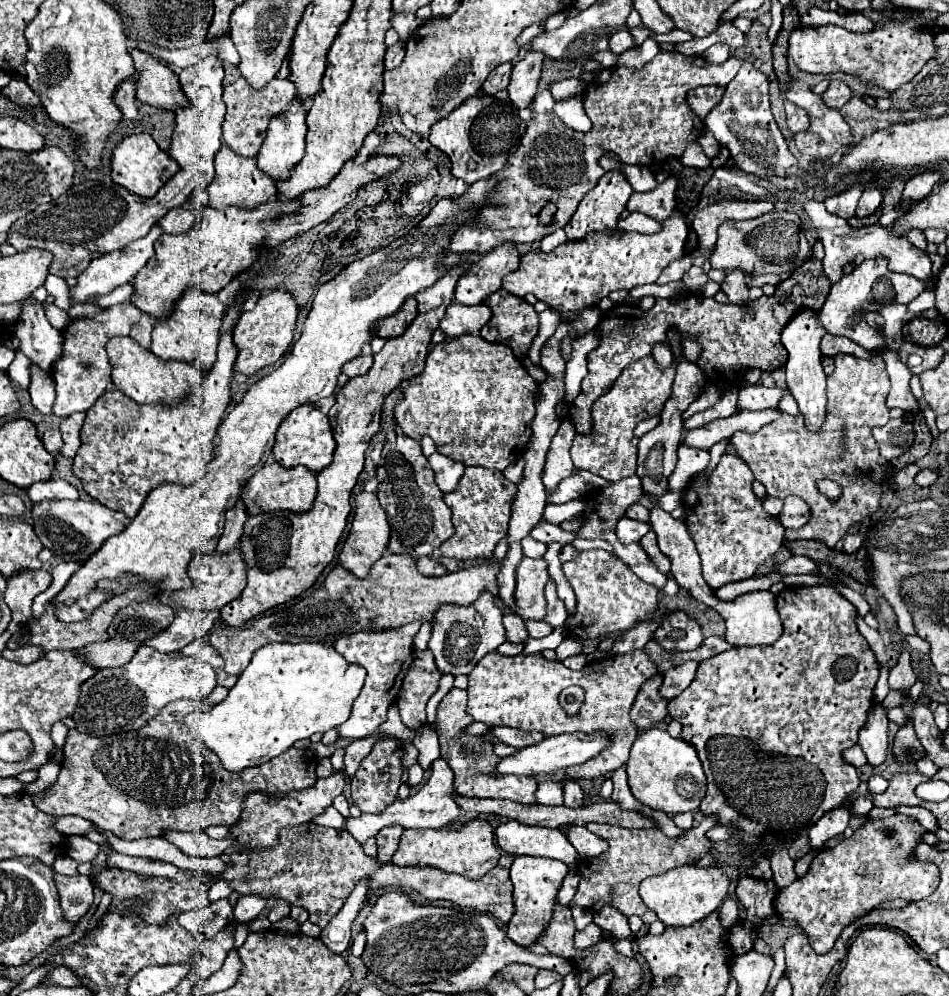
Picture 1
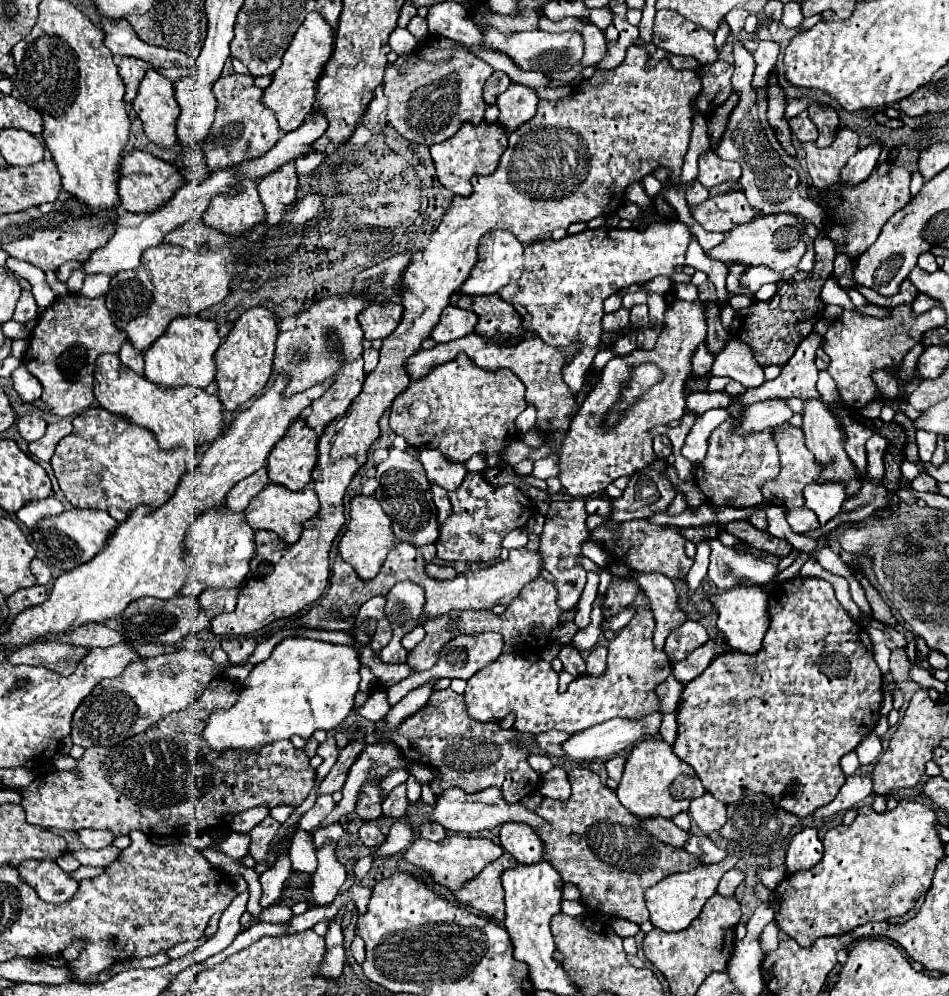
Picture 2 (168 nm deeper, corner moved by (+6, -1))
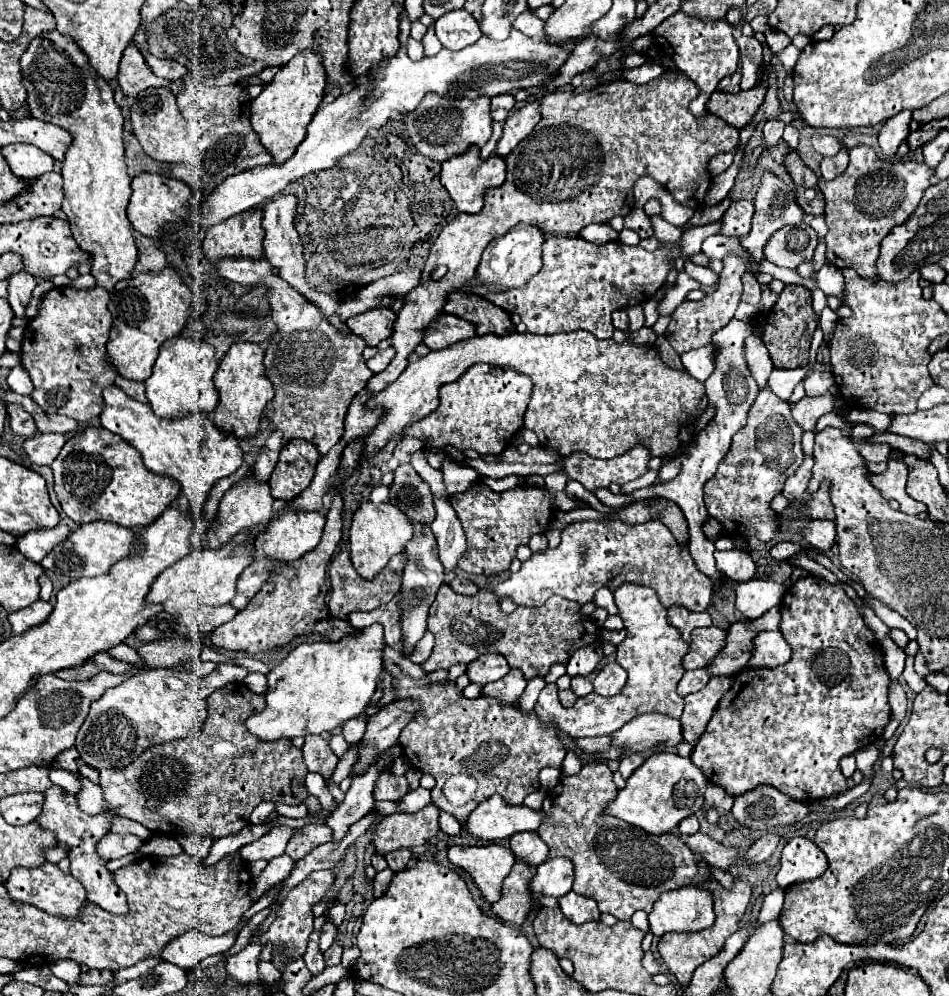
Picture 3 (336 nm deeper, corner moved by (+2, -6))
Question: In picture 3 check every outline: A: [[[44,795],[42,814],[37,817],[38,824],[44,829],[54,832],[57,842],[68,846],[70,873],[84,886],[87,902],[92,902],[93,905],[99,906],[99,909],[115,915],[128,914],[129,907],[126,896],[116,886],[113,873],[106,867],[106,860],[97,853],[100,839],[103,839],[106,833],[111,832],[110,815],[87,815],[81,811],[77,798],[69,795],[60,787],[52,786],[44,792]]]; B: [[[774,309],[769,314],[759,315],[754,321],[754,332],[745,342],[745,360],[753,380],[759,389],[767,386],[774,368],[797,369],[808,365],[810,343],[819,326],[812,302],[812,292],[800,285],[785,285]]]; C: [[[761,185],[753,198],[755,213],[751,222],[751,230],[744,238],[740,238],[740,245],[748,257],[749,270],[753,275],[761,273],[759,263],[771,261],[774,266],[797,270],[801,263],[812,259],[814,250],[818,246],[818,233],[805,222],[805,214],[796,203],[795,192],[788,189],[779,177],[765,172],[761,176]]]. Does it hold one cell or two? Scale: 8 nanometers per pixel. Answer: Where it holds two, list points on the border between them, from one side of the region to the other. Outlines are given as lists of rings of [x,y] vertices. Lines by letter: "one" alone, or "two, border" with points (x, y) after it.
A: one
B: two, border (754, 330), (767, 348), (775, 367)
C: two, border (804, 222), (785, 225), (774, 232), (767, 240), (763, 249), (765, 259)

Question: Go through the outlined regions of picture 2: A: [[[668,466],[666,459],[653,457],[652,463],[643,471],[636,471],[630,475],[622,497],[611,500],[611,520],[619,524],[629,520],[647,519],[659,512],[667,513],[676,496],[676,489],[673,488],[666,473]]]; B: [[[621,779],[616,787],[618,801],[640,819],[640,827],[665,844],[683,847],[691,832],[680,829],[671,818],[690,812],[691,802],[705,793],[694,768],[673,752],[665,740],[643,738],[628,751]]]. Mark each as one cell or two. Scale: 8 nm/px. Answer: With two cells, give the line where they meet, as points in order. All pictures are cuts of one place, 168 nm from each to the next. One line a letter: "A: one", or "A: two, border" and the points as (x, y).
A: one
B: two, border (640, 819), (653, 817), (670, 819)

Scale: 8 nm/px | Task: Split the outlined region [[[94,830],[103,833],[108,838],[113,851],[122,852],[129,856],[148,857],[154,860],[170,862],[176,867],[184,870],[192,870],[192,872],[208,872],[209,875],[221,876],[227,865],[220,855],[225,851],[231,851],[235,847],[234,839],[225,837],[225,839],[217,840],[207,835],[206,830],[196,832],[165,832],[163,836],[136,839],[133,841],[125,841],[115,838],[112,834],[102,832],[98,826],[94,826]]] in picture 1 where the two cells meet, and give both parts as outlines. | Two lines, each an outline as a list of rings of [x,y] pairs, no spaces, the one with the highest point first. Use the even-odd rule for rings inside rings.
[[[98,826],[94,830],[103,833],[108,838],[113,851],[122,852],[129,856],[148,857],[154,860],[170,862],[176,867],[192,872],[208,872],[209,875],[221,876],[227,865],[220,857],[192,857],[185,855],[173,843],[167,841],[165,837],[149,837],[125,841],[115,838],[112,834],[102,832]]]
[[[206,830],[196,832],[165,832],[163,837],[173,843],[185,855],[192,857],[220,857],[235,847],[234,839],[225,837],[217,840],[207,835]]]

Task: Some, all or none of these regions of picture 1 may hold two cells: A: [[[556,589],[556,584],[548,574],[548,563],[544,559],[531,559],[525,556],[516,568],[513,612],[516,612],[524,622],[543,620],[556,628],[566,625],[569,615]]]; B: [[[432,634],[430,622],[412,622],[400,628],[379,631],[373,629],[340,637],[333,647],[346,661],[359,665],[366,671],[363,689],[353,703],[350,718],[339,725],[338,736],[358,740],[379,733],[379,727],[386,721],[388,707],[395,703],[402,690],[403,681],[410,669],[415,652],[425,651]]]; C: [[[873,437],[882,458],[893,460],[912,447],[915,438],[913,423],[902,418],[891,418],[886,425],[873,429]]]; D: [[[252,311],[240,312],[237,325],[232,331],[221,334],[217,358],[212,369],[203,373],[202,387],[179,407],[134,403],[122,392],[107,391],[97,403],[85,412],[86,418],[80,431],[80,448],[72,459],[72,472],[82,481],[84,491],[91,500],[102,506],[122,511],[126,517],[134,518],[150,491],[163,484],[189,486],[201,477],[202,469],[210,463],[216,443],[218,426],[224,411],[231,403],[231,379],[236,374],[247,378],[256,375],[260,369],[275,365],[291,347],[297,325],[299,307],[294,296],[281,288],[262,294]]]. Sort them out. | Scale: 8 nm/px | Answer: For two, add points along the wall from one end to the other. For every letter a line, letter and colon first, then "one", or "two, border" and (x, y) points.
A: two, border (550, 579), (544, 587), (546, 613), (543, 620)
B: two, border (422, 622), (412, 641), (412, 648), (415, 651)
C: one
D: two, border (232, 331), (232, 342), (236, 350), (233, 363), (235, 374)

